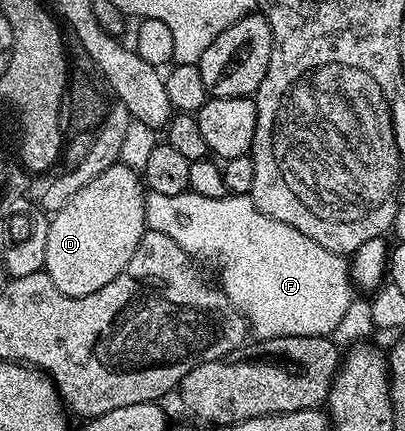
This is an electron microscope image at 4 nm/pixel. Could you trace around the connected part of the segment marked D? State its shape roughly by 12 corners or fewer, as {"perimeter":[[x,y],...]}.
{"perimeter":[[121,161],[53,212],[52,285],[88,297],[147,231],[144,180]]}

